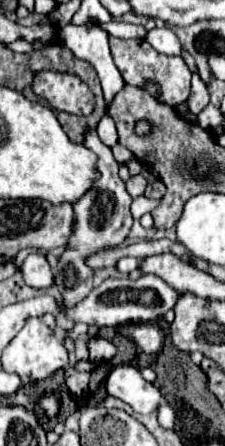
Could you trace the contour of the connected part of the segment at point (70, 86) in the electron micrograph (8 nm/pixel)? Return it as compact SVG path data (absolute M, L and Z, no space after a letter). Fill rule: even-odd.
M41 71L35 75L31 87L37 97L43 97L57 111L71 115L93 113L95 97L77 75L63 71Z

